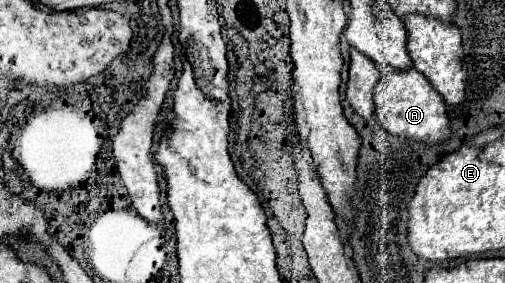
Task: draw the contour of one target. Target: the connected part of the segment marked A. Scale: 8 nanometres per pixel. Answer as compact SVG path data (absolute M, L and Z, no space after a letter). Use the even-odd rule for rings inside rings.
M415 68L389 70L381 74L381 80L375 86L373 96L377 104L377 116L391 134L423 140L427 144L437 144L449 138L449 118L445 102L441 94L429 84L429 80Z

